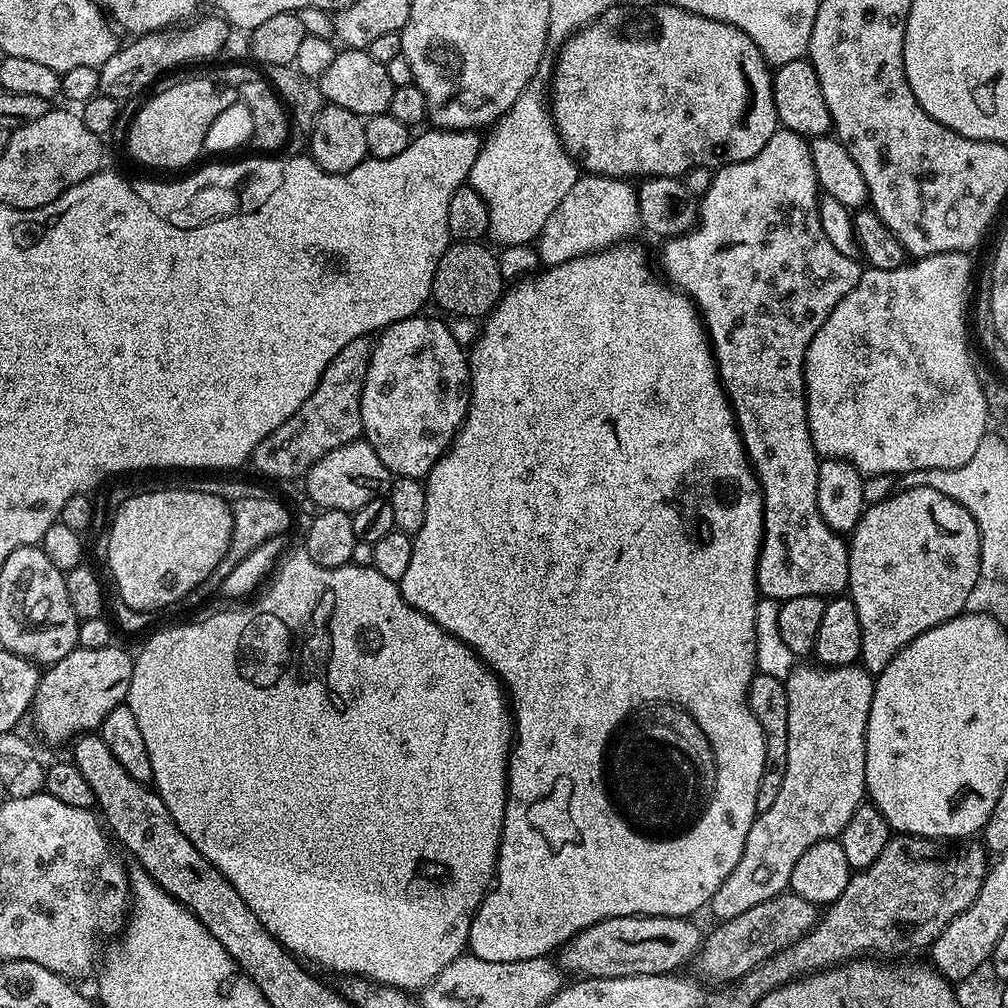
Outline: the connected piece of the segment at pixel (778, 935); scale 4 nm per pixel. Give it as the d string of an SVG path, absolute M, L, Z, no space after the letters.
M785 890L766 902L758 902L758 906L750 906L750 910L738 914L738 918L719 921L709 936L707 933L700 951L694 957L695 975L704 982L741 980L750 970L754 970L754 966L766 962L766 958L786 950L791 944L797 944L817 923L817 905L806 902L806 898L796 896L791 890Z

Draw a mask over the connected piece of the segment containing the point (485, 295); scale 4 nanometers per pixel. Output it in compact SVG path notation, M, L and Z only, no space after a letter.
M452 242L449 243L446 254L438 262L438 270L434 270L434 282L432 283L431 299L436 300L440 308L445 308L445 313L453 316L470 316L473 318L484 318L495 308L496 303L500 301L501 296L506 291L506 281L499 272L499 262L497 253L491 252L480 242Z

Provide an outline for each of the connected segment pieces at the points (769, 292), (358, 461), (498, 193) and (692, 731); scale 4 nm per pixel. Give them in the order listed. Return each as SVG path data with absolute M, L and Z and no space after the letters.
M777 127L776 133L758 150L754 158L737 164L726 164L723 168L713 171L710 190L699 197L698 219L694 227L687 233L686 238L668 238L663 241L664 249L660 252L660 264L664 267L663 275L686 296L692 298L696 305L700 319L704 321L704 330L708 333L708 342L712 346L712 354L716 357L716 369L720 371L720 383L724 385L724 392L728 401L732 403L732 412L736 415L736 429L740 432L740 440L748 452L748 460L752 463L752 470L756 473L756 481L760 483L760 493L764 499L764 538L760 545L760 561L756 567L756 587L761 597L783 602L790 598L803 596L835 597L843 593L848 587L848 540L841 533L830 528L822 518L818 506L818 466L820 460L815 446L812 445L810 430L808 429L808 407L804 393L804 359L818 330L822 330L822 322L830 318L830 310L858 286L862 264L859 259L838 254L826 238L822 230L822 222L818 222L818 206L820 205L820 183L814 174L814 158L810 158L811 143L805 137L789 128Z
M361 438L346 446L338 446L330 450L330 454L318 458L318 462L310 466L302 483L309 498L317 504L317 509L329 508L354 513L366 506L366 502L387 497L388 491L392 489L393 479L392 471L384 465L382 458L378 458L368 441Z
M541 66L536 71L536 77L528 83L526 90L522 90L522 94L518 94L514 106L510 106L510 110L506 110L506 114L500 117L487 133L488 140L486 136L481 143L480 153L474 160L474 166L467 178L470 187L480 195L482 202L486 202L488 236L496 239L498 245L505 248L519 244L531 245L540 235L546 218L550 218L562 198L569 193L570 186L582 175L572 155L564 149L564 143L556 133L556 123L552 121L552 114L546 103L552 74L553 69L548 66Z
M652 696L648 700L636 700L612 728L608 728L608 736L604 736L604 744L600 744L600 789L604 792L604 800L608 800L608 808L612 808L612 816L632 832L632 836L640 836L640 840L648 840L648 844L672 844L672 840L684 840L684 836L692 836L696 828L708 816L708 808L712 808L712 800L716 800L716 791L720 788L720 760L716 760L716 744L713 736L708 736L708 728L704 728L700 716L692 712L692 704L684 704L684 700L668 700L668 696Z

